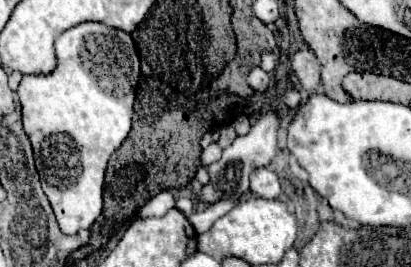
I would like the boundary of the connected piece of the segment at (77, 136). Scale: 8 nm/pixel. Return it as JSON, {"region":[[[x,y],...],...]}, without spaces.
{"region":[[[83,22],[65,30],[55,40],[55,54],[57,54],[55,70],[47,76],[23,76],[17,88],[17,96],[23,112],[23,128],[33,144],[35,168],[39,172],[43,192],[51,202],[61,232],[71,236],[77,234],[77,230],[81,228],[91,228],[91,224],[101,214],[105,168],[111,154],[121,146],[121,142],[127,138],[131,130],[135,88],[141,70],[133,38],[123,30],[109,28],[101,22]]]}

